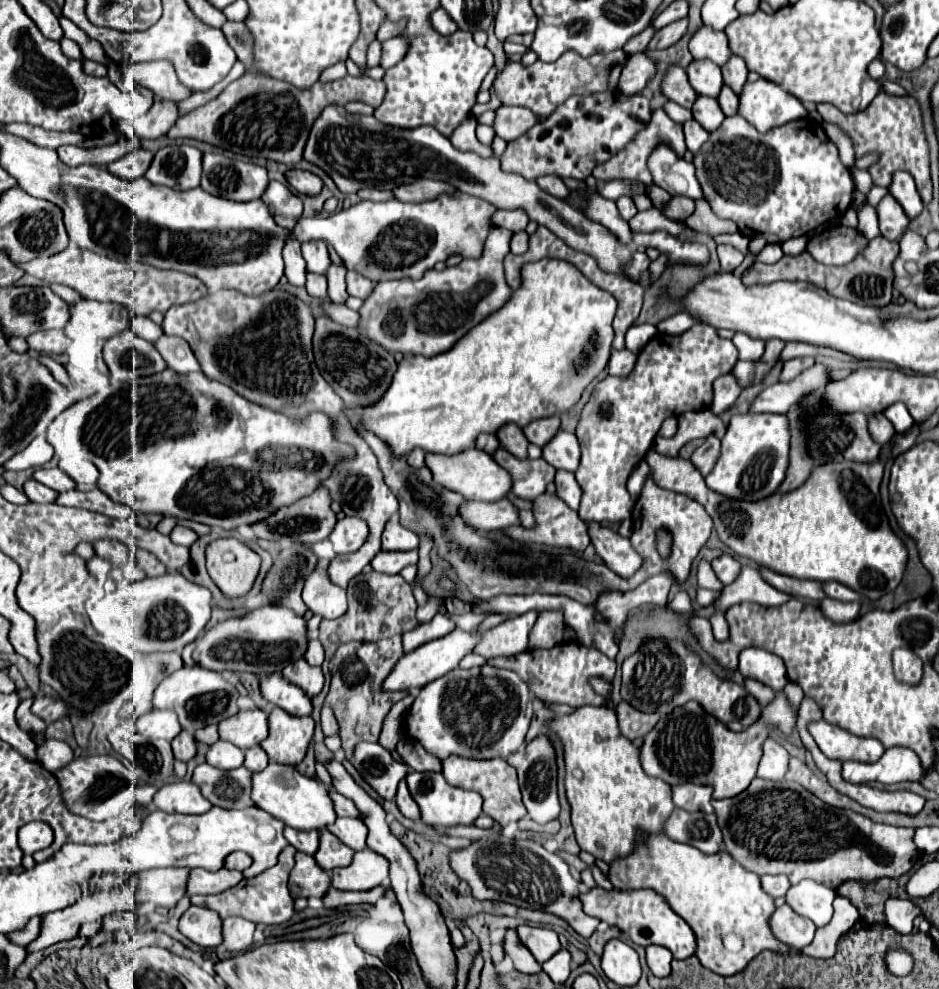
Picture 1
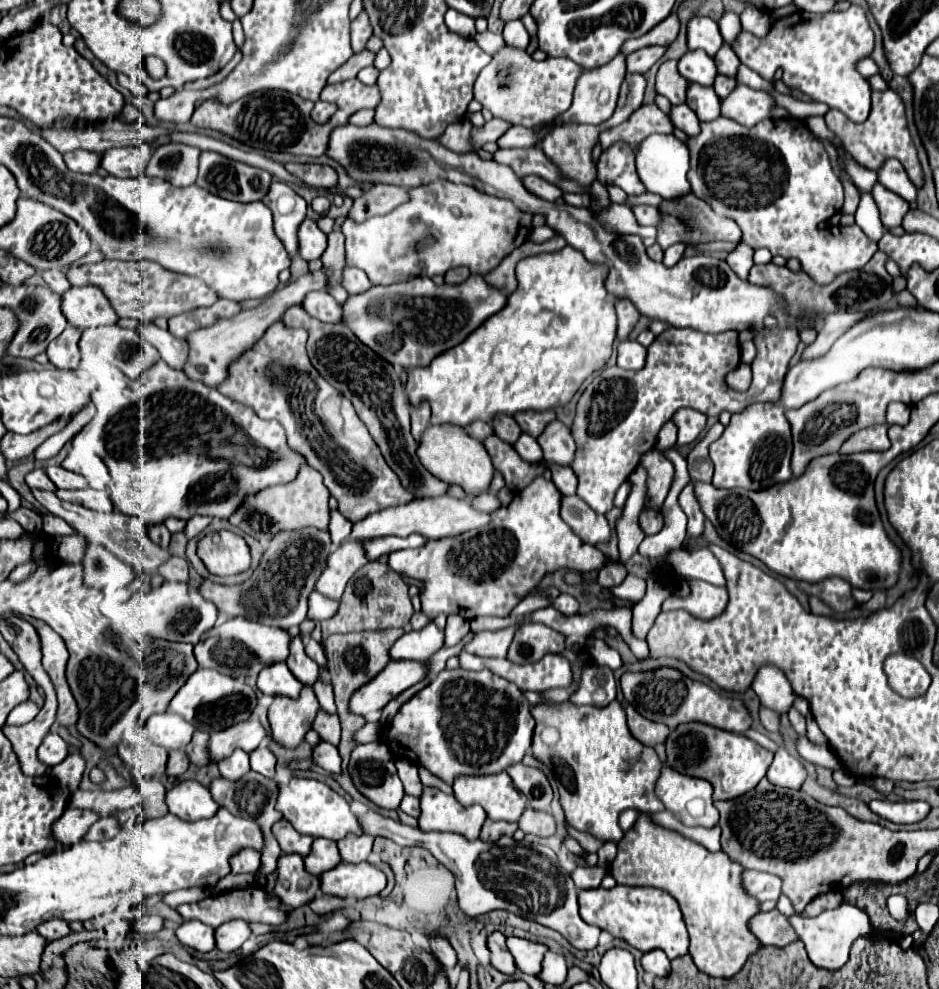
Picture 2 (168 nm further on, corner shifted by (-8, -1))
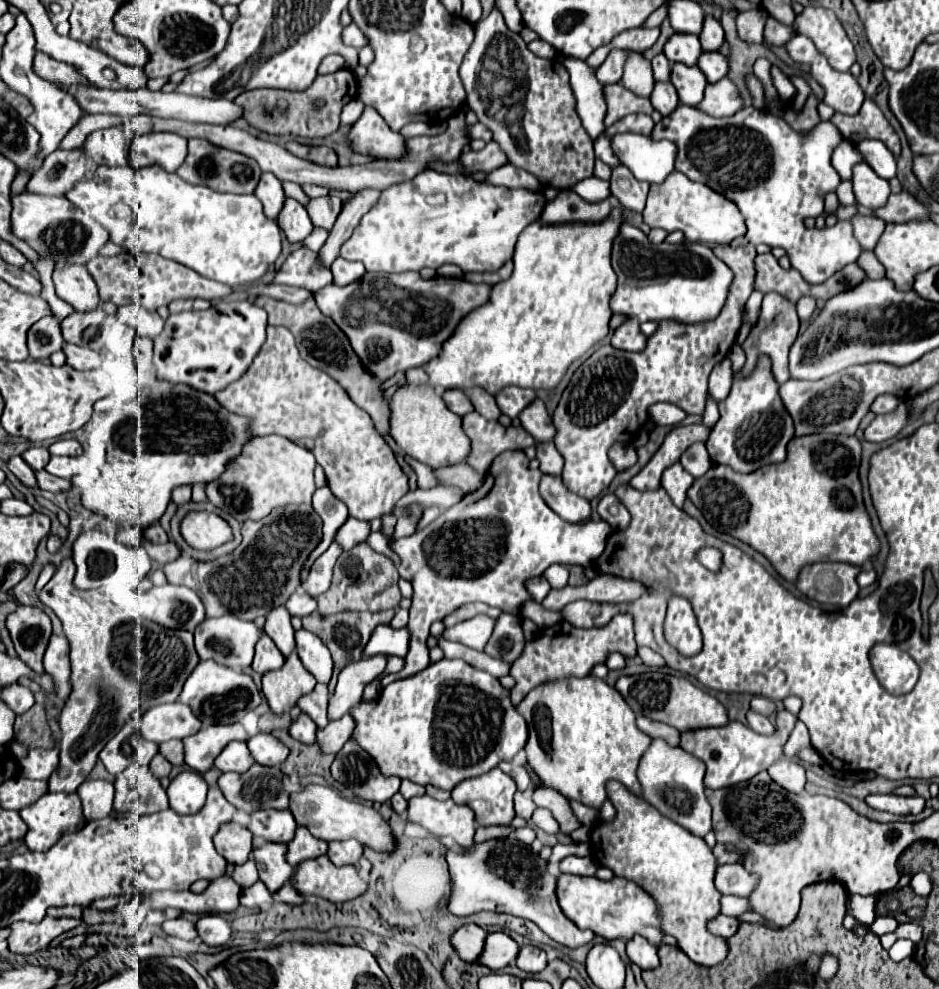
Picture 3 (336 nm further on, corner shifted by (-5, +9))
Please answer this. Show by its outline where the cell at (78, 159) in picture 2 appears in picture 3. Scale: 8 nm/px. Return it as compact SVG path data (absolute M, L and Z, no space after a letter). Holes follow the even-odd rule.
M83 148L55 150L43 160L43 166L33 174L27 192L41 196L65 196L77 182L83 180L89 168L89 156Z

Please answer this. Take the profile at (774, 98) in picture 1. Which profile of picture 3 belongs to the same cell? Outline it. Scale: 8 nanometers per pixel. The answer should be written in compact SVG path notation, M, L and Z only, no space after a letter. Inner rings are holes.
M721 78L719 82L705 88L705 96L695 108L717 118L731 116L741 108L741 96L729 78Z

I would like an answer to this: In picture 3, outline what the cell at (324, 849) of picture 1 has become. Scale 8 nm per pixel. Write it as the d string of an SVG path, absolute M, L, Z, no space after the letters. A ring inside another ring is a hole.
M297 826L293 840L287 844L287 860L291 866L297 866L309 858L323 856L327 852L327 842L317 840L305 826Z

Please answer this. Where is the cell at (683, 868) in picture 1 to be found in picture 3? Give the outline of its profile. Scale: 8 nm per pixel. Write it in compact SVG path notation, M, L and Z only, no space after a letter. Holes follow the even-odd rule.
M609 780L607 784L607 798L615 806L617 814L611 822L597 822L591 828L589 834L589 846L593 852L593 860L609 870L615 872L619 878L627 878L641 886L653 900L657 900L657 910L661 912L661 928L665 928L667 934L675 936L679 942L679 948L697 964L701 966L715 966L727 956L727 940L725 938L715 938L707 932L707 922L719 914L719 900L721 894L717 892L713 884L713 874L715 874L715 856L705 844L703 838L693 836L689 830L681 828L673 820L661 816L651 804L641 800L639 796L631 794L623 784L617 784L615 780Z

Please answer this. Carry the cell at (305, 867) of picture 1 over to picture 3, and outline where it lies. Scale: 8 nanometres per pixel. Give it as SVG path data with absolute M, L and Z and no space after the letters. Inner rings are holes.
M273 842L257 844L251 856L257 864L259 880L269 888L269 892L279 890L285 882L291 880L295 872L295 868L285 860L285 844L273 844Z

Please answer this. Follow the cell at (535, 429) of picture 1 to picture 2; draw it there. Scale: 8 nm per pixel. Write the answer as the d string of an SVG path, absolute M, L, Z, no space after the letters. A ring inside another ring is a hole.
M528 410L528 412L516 414L514 418L516 418L516 422L520 424L522 432L526 432L526 434L538 438L538 436L544 432L544 426L548 426L548 422L556 420L556 414L554 414L554 410L544 410L544 412Z

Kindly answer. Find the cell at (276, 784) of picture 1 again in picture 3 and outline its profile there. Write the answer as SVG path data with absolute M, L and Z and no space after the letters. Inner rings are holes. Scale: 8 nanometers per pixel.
M311 784L311 786L303 788L301 792L291 796L291 808L289 810L291 810L295 822L299 826L309 828L309 832L313 836L317 836L319 840L333 842L333 840L355 838L363 848L371 848L375 852L387 852L389 854L389 852L397 850L397 840L391 832L391 826L385 822L385 818L377 810L367 808L359 802L345 800L337 790L333 790L329 786Z

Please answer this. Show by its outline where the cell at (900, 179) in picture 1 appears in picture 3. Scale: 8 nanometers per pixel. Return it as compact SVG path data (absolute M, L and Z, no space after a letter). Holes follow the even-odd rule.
M861 140L855 144L855 150L863 156L863 160L885 180L893 178L897 168L895 168L895 156L889 152L881 140Z

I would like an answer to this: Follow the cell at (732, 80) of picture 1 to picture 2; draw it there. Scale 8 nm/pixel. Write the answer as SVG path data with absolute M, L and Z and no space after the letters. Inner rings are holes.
M728 44L718 50L718 54L714 56L714 60L716 60L716 66L718 66L720 74L736 78L738 68L740 68L740 60L738 60L738 56L734 54L734 50Z

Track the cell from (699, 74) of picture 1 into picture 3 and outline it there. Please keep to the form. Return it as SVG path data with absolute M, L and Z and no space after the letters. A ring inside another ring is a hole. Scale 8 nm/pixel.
M675 32L667 40L663 52L669 58L669 62L683 62L687 66L695 66L697 64L697 58L699 58L699 54L703 50L701 50L701 44L699 44L699 38L697 36Z

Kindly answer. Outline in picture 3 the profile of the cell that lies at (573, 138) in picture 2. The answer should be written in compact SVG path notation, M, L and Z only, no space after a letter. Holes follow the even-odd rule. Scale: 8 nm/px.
M493 10L489 18L477 22L475 40L465 54L459 76L467 92L467 106L477 114L479 122L493 132L493 140L499 144L499 148L503 148L505 156L509 156L509 164L537 176L543 188L555 190L569 190L579 180L593 176L593 140L589 140L581 118L577 116L573 90L569 86L569 72L561 62L557 64L557 60L539 58L529 52L523 38L507 28L503 16L497 10Z

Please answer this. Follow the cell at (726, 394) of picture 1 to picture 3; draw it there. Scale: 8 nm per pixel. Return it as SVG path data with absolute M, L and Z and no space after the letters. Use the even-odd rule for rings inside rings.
M733 344L733 348L729 350L729 360L733 362L733 370L737 372L737 368L743 368L745 364L745 352L739 344Z

